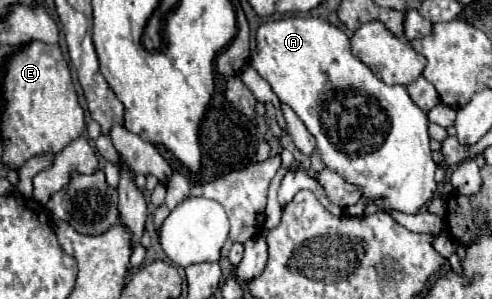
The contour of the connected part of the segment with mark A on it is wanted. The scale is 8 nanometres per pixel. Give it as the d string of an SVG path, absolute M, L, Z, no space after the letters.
M289 17L289 19L281 19L281 21L271 21L271 23L265 23L259 27L257 31L257 53L253 53L251 57L251 67L271 85L271 89L275 91L275 95L279 97L281 103L287 103L295 113L297 117L305 123L305 127L311 131L311 135L315 137L317 141L317 153L321 155L321 161L325 163L327 169L339 173L347 183L355 185L361 193L363 199L369 199L371 205L383 209L383 211L397 211L397 213L419 213L425 209L425 205L433 199L435 191L437 191L437 183L433 179L435 175L435 169L437 169L437 163L433 161L431 157L431 147L429 147L429 133L427 133L427 115L411 101L407 89L403 85L385 85L383 81L379 81L375 77L375 73L361 61L357 59L353 53L351 53L351 47L349 47L349 37L333 27L329 21L325 19L319 19L319 17Z

